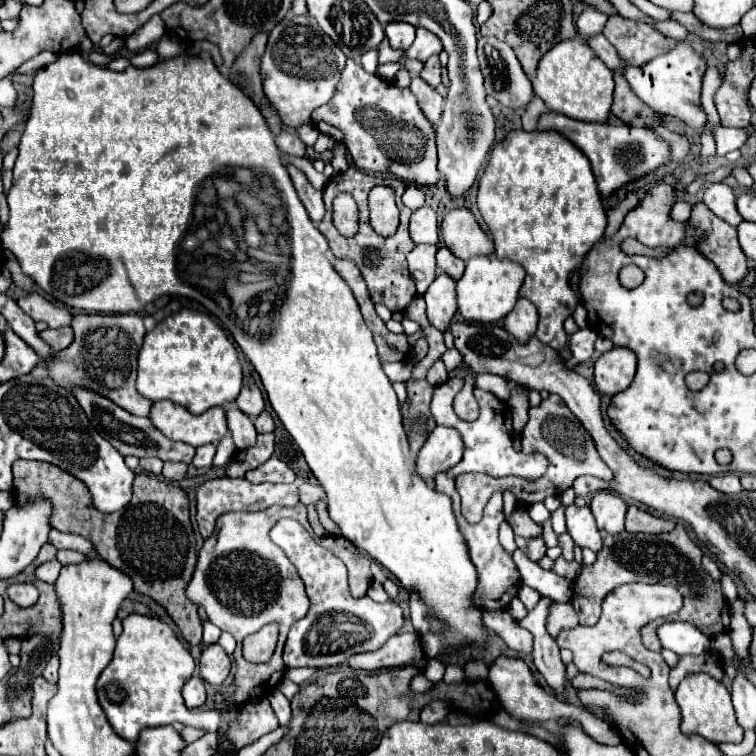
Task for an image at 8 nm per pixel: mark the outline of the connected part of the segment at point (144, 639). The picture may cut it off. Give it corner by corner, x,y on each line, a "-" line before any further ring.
135,613
127,615
123,619
123,633
117,639
115,657
97,681
99,705
103,707
111,727
131,743
137,741
141,729
169,725
173,721
179,721
185,727
197,727
206,733
213,733
219,729
224,709
194,712
185,707
181,697
181,687
193,675
193,671
193,655
167,623
159,621
157,617

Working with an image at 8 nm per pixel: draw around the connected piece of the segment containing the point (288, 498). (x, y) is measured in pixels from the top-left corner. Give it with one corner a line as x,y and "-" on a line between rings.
213,479
203,483
197,489
197,523
199,523
199,533
203,539
211,537
213,529
215,529
215,521
219,515
229,513
229,511
263,511
271,505
281,505
281,507
293,507
299,503
297,497
297,485
275,485
275,483
249,483
245,479

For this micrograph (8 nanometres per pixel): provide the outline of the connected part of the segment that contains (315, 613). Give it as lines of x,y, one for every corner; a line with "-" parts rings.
281,519
271,529
271,541
279,545
287,557
293,561
301,579
307,587
311,601
309,613
299,619
285,643
285,665
287,667
337,667
347,663
351,655
377,651
389,637
393,637
403,625
401,607
395,601
375,603
365,597
351,597
347,585
347,567
333,553
313,541
305,527
293,519

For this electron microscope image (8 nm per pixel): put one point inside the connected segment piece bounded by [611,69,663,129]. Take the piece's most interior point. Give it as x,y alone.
628,107

